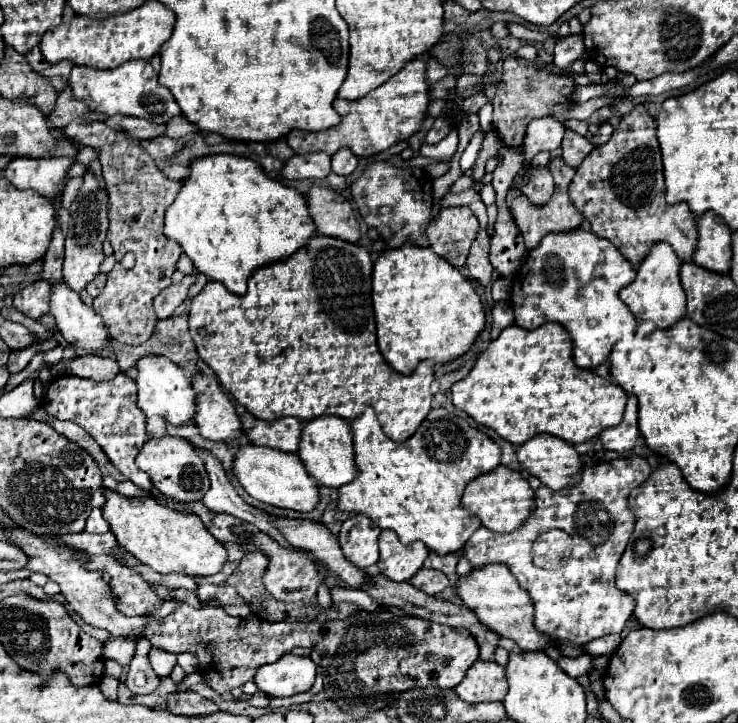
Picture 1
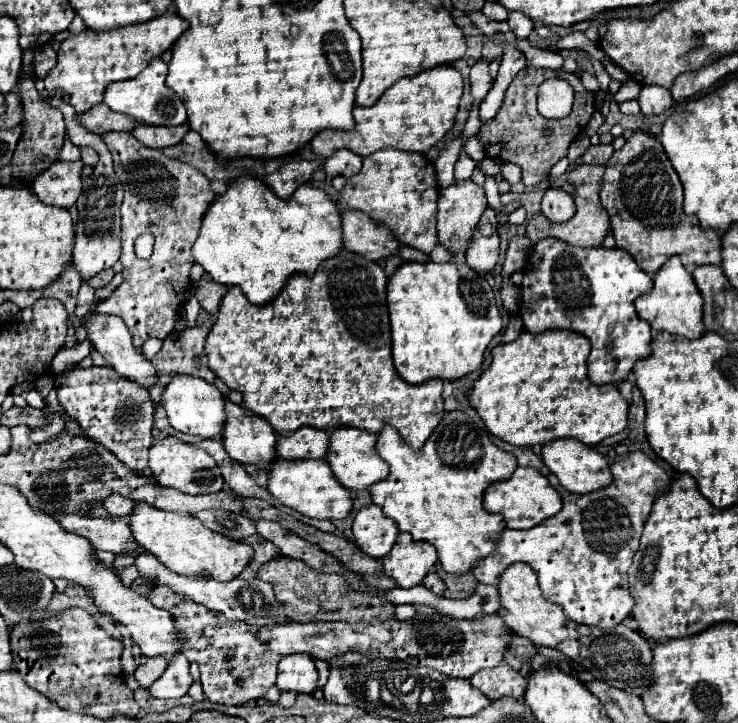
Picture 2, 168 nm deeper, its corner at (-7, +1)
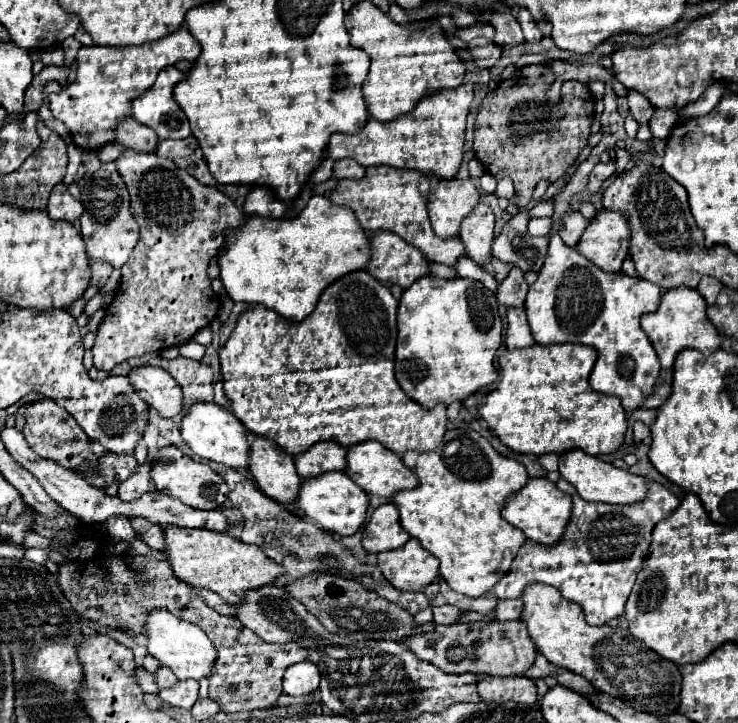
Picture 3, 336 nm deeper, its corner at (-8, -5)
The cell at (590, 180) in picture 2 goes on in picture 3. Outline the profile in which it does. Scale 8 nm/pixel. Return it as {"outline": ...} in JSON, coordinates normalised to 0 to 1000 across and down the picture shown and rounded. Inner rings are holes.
{"outline":[[[810,292],[783,336],[783,347],[816,375],[837,378],[854,342],[851,300],[840,292]]]}

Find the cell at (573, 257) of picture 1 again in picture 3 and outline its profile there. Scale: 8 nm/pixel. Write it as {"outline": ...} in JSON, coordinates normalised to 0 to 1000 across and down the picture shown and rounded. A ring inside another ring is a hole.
{"outline":[[[751,322],[745,328],[743,358],[737,361],[726,391],[718,394],[710,425],[726,474],[748,477],[772,472],[810,483],[810,499],[799,516],[802,538],[840,549],[846,566],[859,568],[886,544],[894,519],[892,491],[883,485],[883,477],[867,452],[867,438],[889,430],[894,411],[894,397],[886,391],[846,378],[827,380],[813,375],[780,344],[770,344],[759,325]]]}

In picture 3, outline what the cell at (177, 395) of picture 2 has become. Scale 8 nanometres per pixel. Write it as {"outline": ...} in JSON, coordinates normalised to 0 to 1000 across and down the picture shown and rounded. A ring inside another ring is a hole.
{"outline":[[[266,557],[255,566],[255,571],[247,580],[247,607],[252,615],[274,635],[301,640],[320,651],[336,651],[336,635],[339,635],[339,610],[336,610],[336,593],[331,585],[312,568],[301,566],[293,557]]]}

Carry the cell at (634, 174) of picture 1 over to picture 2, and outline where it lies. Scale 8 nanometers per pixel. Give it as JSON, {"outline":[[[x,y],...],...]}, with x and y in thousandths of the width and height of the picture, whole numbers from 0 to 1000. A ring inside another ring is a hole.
{"outline":[[[860,181],[820,228],[814,250],[814,284],[825,295],[836,342],[855,350],[863,367],[888,378],[909,353],[923,353],[934,378],[947,367],[974,367],[974,322],[953,317],[942,297],[925,295],[923,250],[890,189]]]}

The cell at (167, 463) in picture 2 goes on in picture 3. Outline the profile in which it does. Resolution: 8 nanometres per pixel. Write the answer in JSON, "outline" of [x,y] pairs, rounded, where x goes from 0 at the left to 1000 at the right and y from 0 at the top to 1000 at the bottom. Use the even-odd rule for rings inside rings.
{"outline":[[[220,618],[206,635],[206,663],[211,676],[225,679],[228,685],[244,690],[247,696],[266,701],[266,704],[295,704],[309,693],[309,671],[290,654],[279,640],[260,638],[249,624],[241,618]]]}

